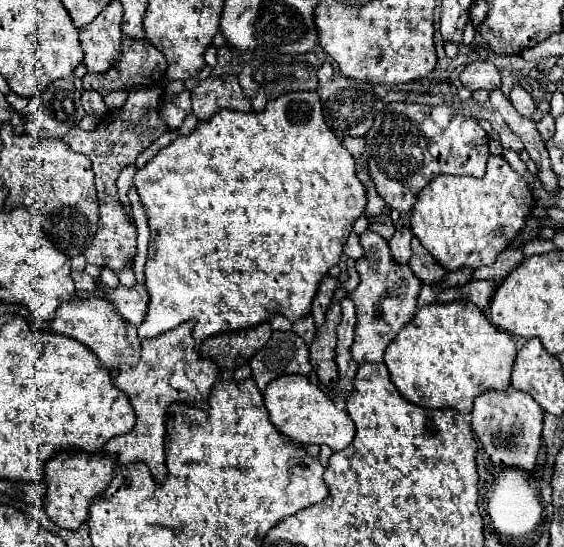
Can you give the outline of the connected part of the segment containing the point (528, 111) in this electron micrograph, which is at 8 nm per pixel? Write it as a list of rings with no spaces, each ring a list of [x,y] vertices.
[[[514,87],[512,93],[510,93],[510,101],[512,101],[514,109],[516,109],[520,115],[524,115],[524,117],[528,117],[528,119],[534,119],[536,103],[534,103],[532,95],[530,95],[526,89],[522,89],[522,87]]]

